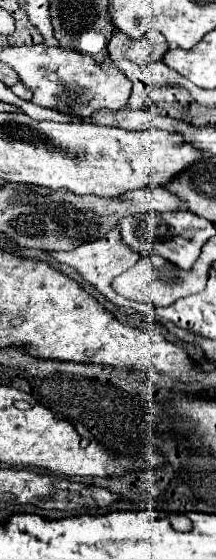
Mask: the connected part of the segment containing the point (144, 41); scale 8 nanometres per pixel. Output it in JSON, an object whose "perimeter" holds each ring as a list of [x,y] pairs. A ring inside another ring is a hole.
{"perimeter":[[[153,29],[147,31],[139,39],[131,39],[125,33],[115,31],[109,45],[109,57],[113,61],[117,59],[129,59],[137,65],[149,65],[151,61],[161,61],[165,51],[169,49],[165,37],[161,33],[155,33]]]}

